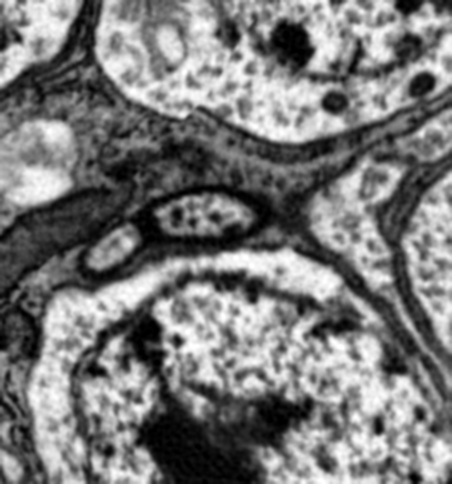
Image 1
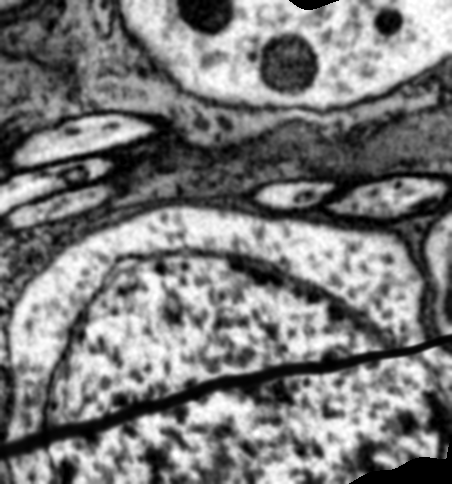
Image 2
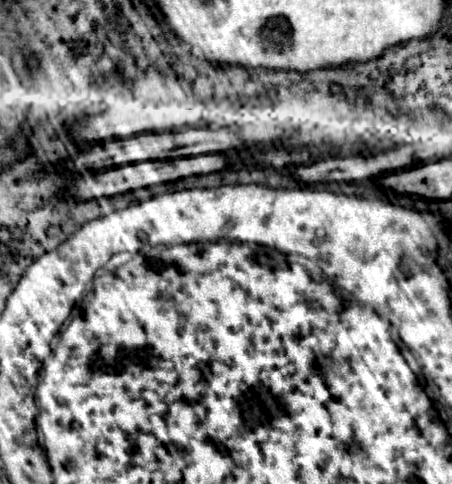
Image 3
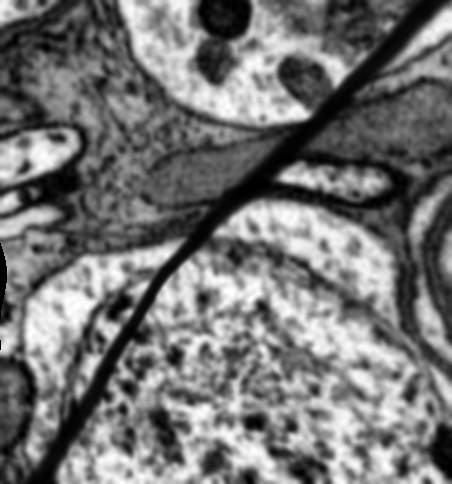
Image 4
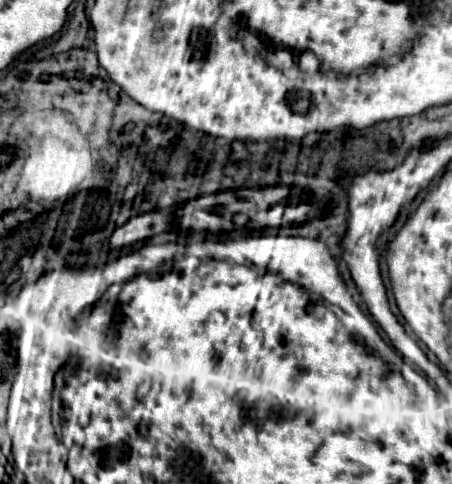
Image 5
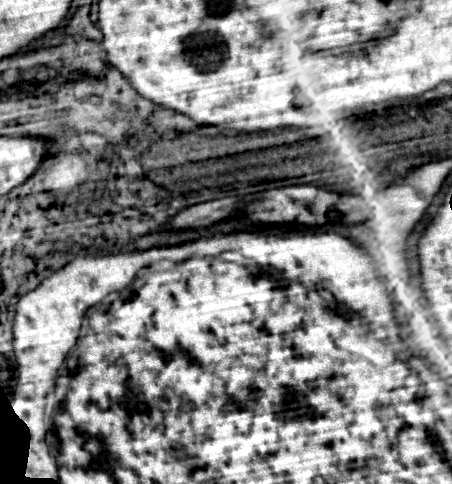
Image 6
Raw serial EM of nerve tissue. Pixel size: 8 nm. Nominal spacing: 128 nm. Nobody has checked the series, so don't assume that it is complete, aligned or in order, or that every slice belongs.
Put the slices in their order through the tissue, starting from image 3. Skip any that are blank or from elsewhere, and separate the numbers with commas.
3, 2, 4, 6, 5, 1

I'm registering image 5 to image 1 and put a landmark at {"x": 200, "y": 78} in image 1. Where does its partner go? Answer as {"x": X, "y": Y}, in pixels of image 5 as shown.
{"x": 193, "y": 76}

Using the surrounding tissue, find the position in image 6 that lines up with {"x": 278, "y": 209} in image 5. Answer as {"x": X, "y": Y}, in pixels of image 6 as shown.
{"x": 287, "y": 214}

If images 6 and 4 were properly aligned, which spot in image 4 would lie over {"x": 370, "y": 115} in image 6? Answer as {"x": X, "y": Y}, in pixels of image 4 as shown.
{"x": 357, "y": 108}

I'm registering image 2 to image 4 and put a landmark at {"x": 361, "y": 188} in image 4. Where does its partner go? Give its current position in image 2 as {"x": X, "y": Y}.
{"x": 376, "y": 210}

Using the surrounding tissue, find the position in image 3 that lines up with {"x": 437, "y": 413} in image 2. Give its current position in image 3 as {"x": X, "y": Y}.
{"x": 441, "y": 434}

